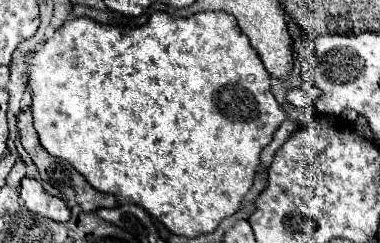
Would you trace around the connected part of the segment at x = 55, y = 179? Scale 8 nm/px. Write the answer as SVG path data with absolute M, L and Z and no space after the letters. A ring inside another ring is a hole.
M26 109L26 111L20 111L16 115L16 127L18 127L18 135L20 135L20 141L22 141L22 147L28 151L28 155L32 157L34 165L38 167L40 171L40 183L44 189L48 189L52 195L60 197L60 199L66 199L66 197L74 197L76 203L84 209L84 211L96 211L100 207L112 207L112 199L116 199L112 193L102 193L102 191L96 191L88 185L88 181L68 163L68 161L62 161L62 159L56 159L52 157L38 141L38 133L32 125L32 109Z

